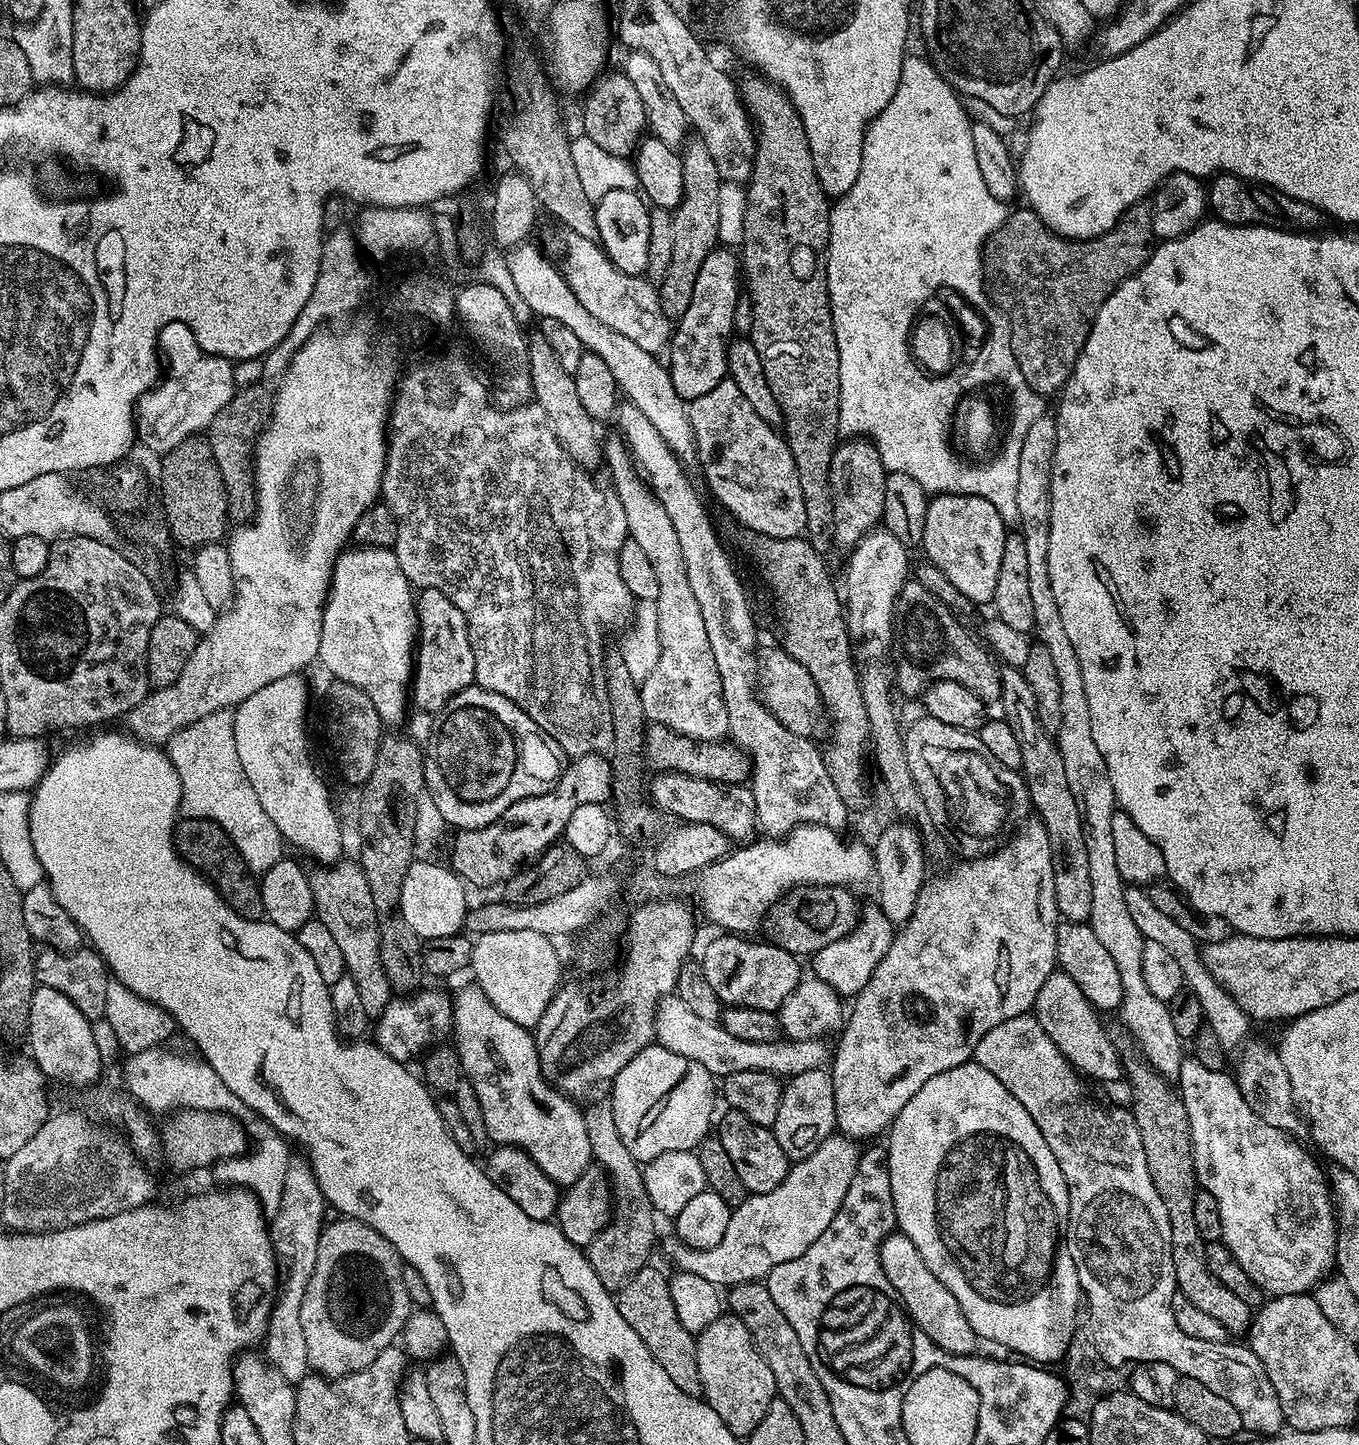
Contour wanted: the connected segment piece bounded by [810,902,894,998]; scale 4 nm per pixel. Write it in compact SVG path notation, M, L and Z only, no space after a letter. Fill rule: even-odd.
M872 902L872 905L865 907L860 914L858 926L844 938L838 938L838 942L830 942L821 952L811 957L811 970L814 976L836 991L841 998L855 998L860 993L862 986L870 982L870 974L882 962L886 950L892 945L894 925L882 914L879 903Z

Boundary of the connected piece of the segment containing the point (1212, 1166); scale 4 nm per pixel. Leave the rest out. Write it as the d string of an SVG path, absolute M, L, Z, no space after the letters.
M1185 1058L1180 1067L1178 1091L1181 1100L1184 1101L1186 1106L1186 1114L1190 1122L1192 1157L1196 1167L1196 1183L1203 1191L1214 1194L1214 1199L1218 1201L1218 1211L1222 1214L1222 1234L1220 1235L1220 1240L1230 1250L1230 1254L1234 1254L1234 1258L1238 1258L1238 1264L1242 1266L1242 1270L1246 1270L1246 1274L1250 1274L1252 1281L1264 1293L1269 1297L1298 1294L1299 1292L1311 1293L1316 1285L1333 1271L1336 1263L1336 1233L1338 1231L1336 1226L1336 1209L1332 1202L1332 1190L1325 1169L1323 1167L1320 1169L1319 1162L1300 1145L1303 1143L1297 1137L1290 1136L1274 1126L1266 1126L1266 1122L1262 1122L1262 1118L1258 1118L1258 1114L1254 1114L1254 1110L1250 1110L1246 1098L1242 1098L1239 1085L1231 1075L1228 1075L1227 1071L1206 1070L1206 1066L1202 1066L1202 1062L1198 1062L1195 1058Z

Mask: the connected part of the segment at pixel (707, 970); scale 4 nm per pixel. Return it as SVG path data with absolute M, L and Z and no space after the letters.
M716 934L712 941L704 948L704 960L702 959L702 967L704 973L706 974L706 982L710 982L711 988L714 990L714 994L718 994L721 1005L731 1006L737 1008L738 1006L746 1006L747 1008L753 1008L754 1010L766 1010L767 1012L776 1012L783 1006L783 1003L786 1002L786 998L791 995L791 992L795 990L795 987L798 986L802 979L802 973L800 973L800 964L801 961L794 954L790 954L786 950L782 950L778 947L777 944L771 942L763 942L764 944L759 944L758 941L752 940L756 938L745 938L740 934Z

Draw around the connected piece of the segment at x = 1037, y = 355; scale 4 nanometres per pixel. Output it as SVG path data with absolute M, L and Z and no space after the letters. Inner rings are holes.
M1147 203L1132 204L1106 234L1089 240L1071 240L1050 230L1027 206L1013 211L1008 221L984 245L984 274L988 295L1009 320L1010 343L1018 367L1034 390L1045 398L1055 397L1076 364L1078 354L1092 329L1094 318L1106 298L1126 277L1133 276L1151 256L1154 247L1152 214Z

